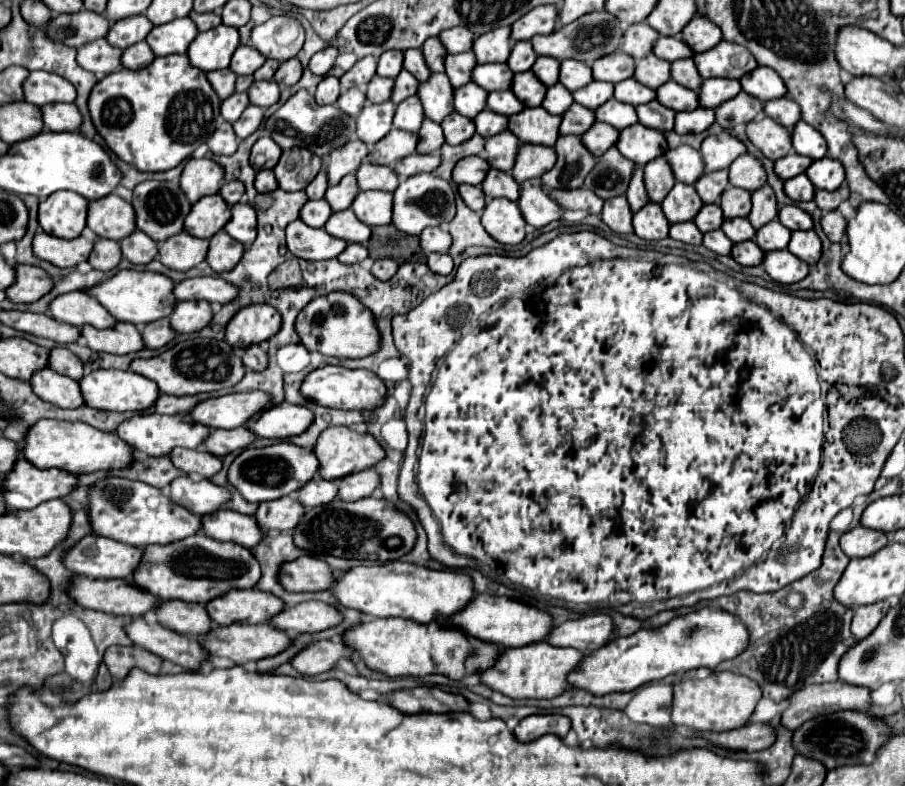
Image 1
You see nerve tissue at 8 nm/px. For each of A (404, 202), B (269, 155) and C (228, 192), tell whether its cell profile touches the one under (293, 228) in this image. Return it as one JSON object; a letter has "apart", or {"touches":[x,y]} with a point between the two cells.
{"A":"apart","B":"apart","C":"apart"}

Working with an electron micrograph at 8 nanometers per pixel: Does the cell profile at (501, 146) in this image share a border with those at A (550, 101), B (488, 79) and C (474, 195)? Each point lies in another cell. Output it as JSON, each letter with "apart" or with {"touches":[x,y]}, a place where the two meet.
{"A":"apart","B":"apart","C":"apart"}

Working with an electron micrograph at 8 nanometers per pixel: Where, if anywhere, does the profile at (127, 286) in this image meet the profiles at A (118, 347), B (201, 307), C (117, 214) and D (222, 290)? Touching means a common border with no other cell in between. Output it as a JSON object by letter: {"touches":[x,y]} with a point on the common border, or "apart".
{"A":{"touches":[130,322]},"B":{"touches":[173,310]},"C":"apart","D":{"touches":[174,293]}}

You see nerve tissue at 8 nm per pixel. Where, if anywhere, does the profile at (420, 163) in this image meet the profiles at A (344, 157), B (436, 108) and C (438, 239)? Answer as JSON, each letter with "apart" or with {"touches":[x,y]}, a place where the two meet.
{"A":"apart","B":"apart","C":"apart"}

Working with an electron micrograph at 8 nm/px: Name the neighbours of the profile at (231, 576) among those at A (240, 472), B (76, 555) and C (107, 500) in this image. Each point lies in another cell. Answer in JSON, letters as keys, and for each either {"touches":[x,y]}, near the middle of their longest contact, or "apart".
{"A":"apart","B":{"touches":[139,564]},"C":{"touches":[172,543]}}

